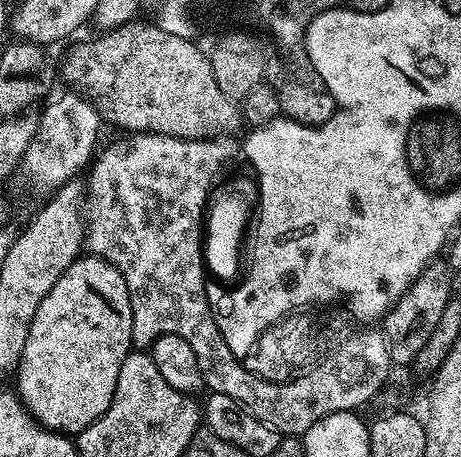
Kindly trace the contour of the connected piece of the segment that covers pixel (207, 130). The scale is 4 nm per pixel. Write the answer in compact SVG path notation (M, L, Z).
M134 18L128 20L123 26L112 28L106 31L104 34L99 34L91 42L77 42L73 46L69 47L67 52L63 56L61 62L61 72L59 68L59 76L77 91L80 95L84 96L87 100L94 102L94 108L97 113L106 123L113 123L125 130L131 130L130 133L140 134L142 132L157 132L165 136L179 137L181 140L206 140L206 139L220 139L231 135L243 122L241 117L241 110L238 103L228 97L221 91L220 87L215 80L215 74L213 74L213 68L210 57L195 44L193 44L187 36L179 36L175 34L169 34L157 27L155 23L145 18Z

